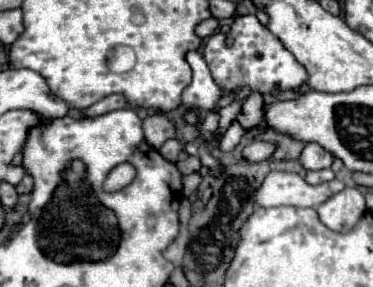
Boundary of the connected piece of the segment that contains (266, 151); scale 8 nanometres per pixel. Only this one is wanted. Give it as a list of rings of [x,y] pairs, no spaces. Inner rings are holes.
[[[251,140],[251,142],[243,148],[241,158],[247,160],[247,162],[263,162],[263,160],[269,160],[275,150],[277,150],[277,144],[275,144],[275,142]]]

